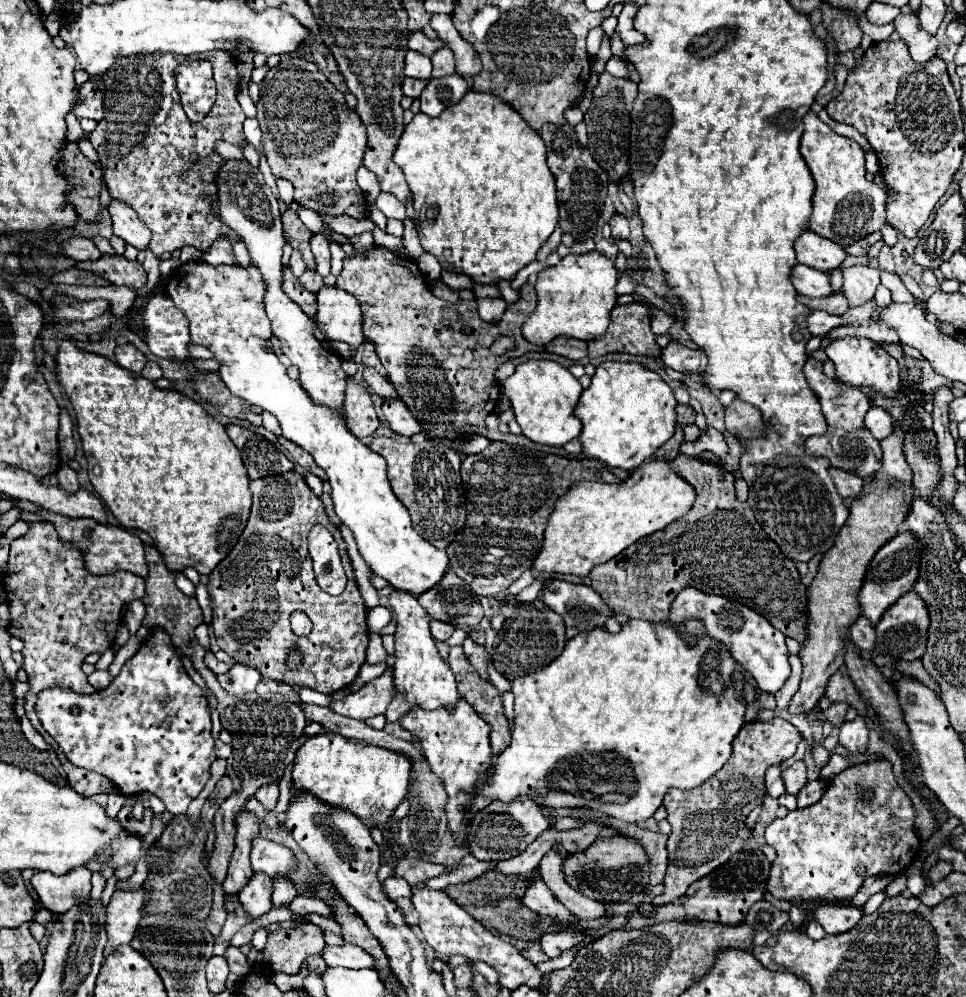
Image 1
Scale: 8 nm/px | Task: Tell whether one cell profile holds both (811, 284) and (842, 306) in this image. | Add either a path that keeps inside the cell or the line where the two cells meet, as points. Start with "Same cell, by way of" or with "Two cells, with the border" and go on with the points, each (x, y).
Two cells, with the border (797, 294), (803, 295), (804, 297), (810, 299), (819, 299), (823, 296), (828, 296), (833, 293)

